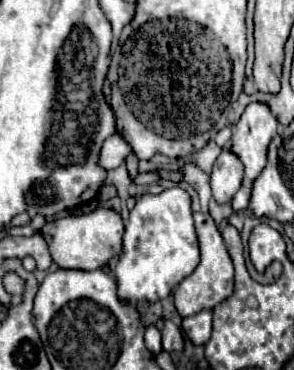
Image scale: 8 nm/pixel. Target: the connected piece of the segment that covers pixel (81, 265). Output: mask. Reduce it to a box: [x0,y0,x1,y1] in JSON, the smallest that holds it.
[41,208,123,270]

